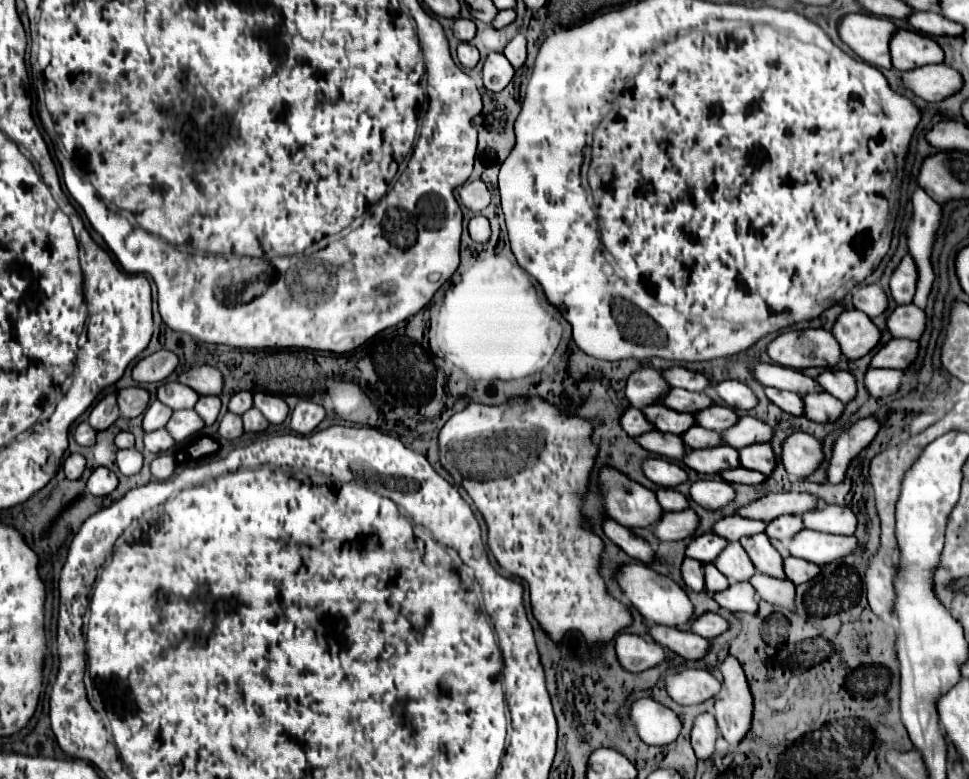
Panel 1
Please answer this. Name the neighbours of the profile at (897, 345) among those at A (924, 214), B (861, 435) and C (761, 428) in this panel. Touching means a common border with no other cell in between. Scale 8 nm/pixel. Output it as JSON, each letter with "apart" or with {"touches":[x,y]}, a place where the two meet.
{"A":"apart","B":"apart","C":"apart"}

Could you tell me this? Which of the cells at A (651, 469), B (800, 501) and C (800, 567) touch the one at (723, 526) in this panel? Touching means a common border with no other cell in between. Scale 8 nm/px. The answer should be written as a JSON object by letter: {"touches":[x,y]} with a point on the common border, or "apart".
{"A":"apart","B":{"touches":[752,518]},"C":"apart"}

